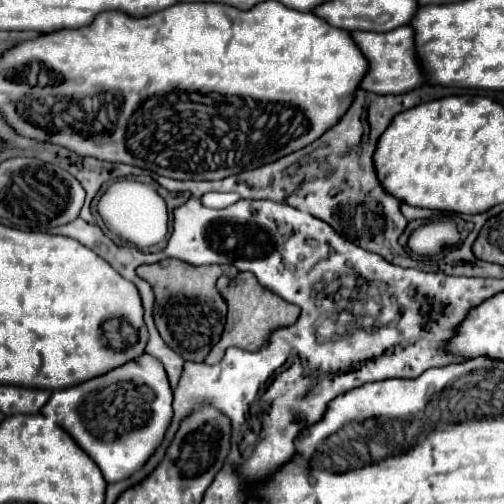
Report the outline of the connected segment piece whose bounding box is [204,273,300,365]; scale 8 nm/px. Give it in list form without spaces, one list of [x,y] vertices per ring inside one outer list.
[[[238,273],[236,279],[220,277],[218,279],[218,291],[228,303],[228,317],[226,317],[226,327],[224,327],[222,339],[212,347],[210,355],[204,361],[208,365],[220,363],[220,359],[224,357],[224,351],[228,347],[240,347],[240,349],[246,349],[246,351],[258,351],[258,349],[266,347],[270,335],[276,329],[294,325],[298,315],[300,315],[300,309],[296,305],[286,303],[282,297],[264,289],[252,273]]]

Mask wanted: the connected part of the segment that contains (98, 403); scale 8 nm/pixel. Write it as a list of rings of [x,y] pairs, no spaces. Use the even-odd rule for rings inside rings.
[[[142,355],[98,379],[54,391],[42,415],[56,421],[100,467],[106,483],[126,481],[138,473],[164,439],[172,421],[172,391],[166,371],[152,355]]]

